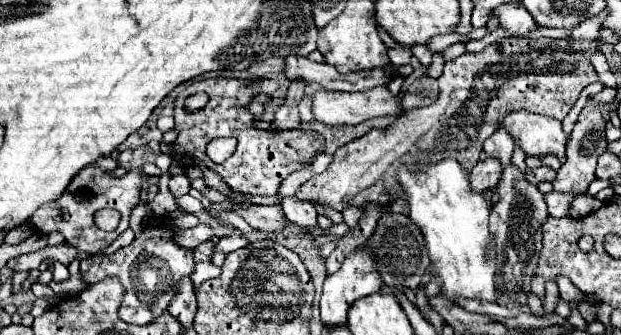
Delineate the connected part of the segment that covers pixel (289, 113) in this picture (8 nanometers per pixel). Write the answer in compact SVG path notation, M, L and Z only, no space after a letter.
M289 98L285 100L285 104L281 108L275 110L275 120L273 126L277 130L289 130L289 128L299 128L301 126L301 116L297 110L297 104L291 104Z

